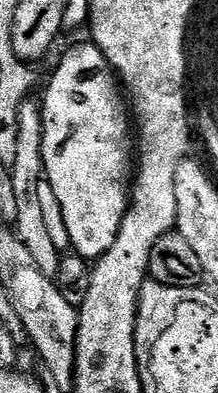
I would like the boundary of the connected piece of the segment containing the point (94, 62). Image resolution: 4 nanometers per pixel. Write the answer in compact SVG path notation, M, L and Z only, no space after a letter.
M86 43L67 50L45 89L45 101L40 102L40 107L45 180L51 191L55 191L55 199L59 199L72 252L90 263L96 262L97 258L111 251L111 243L115 243L115 235L119 235L125 210L131 204L131 158L135 153L135 141L131 136L131 113L119 78L107 63L101 48Z

